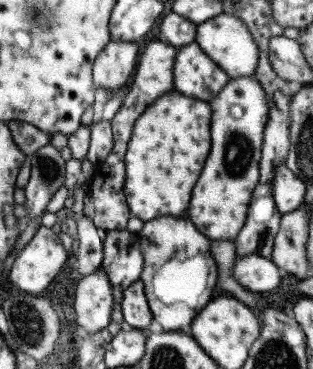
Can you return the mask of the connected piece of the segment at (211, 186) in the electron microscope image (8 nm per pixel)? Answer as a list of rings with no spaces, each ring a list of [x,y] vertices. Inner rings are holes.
[[[252,76],[234,77],[228,80],[225,87],[219,91],[215,99],[209,101],[211,107],[211,149],[203,171],[191,191],[191,201],[185,211],[185,218],[209,240],[234,240],[248,214],[248,203],[252,197],[253,188],[258,182],[258,159],[261,153],[263,131],[268,118],[268,104],[260,83]]]

